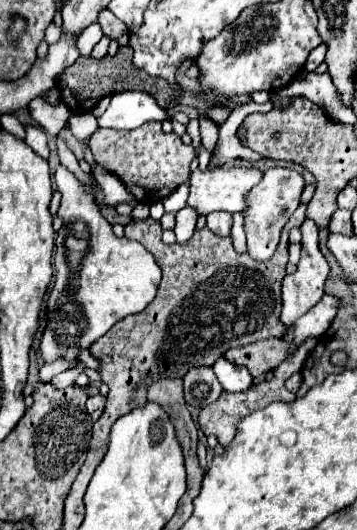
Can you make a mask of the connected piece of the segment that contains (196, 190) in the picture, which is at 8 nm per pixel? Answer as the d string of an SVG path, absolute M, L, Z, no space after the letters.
M230 167L230 169L208 169L208 171L192 171L190 175L190 197L188 205L194 207L200 215L208 215L212 211L244 211L248 191L260 183L262 171L256 167Z

